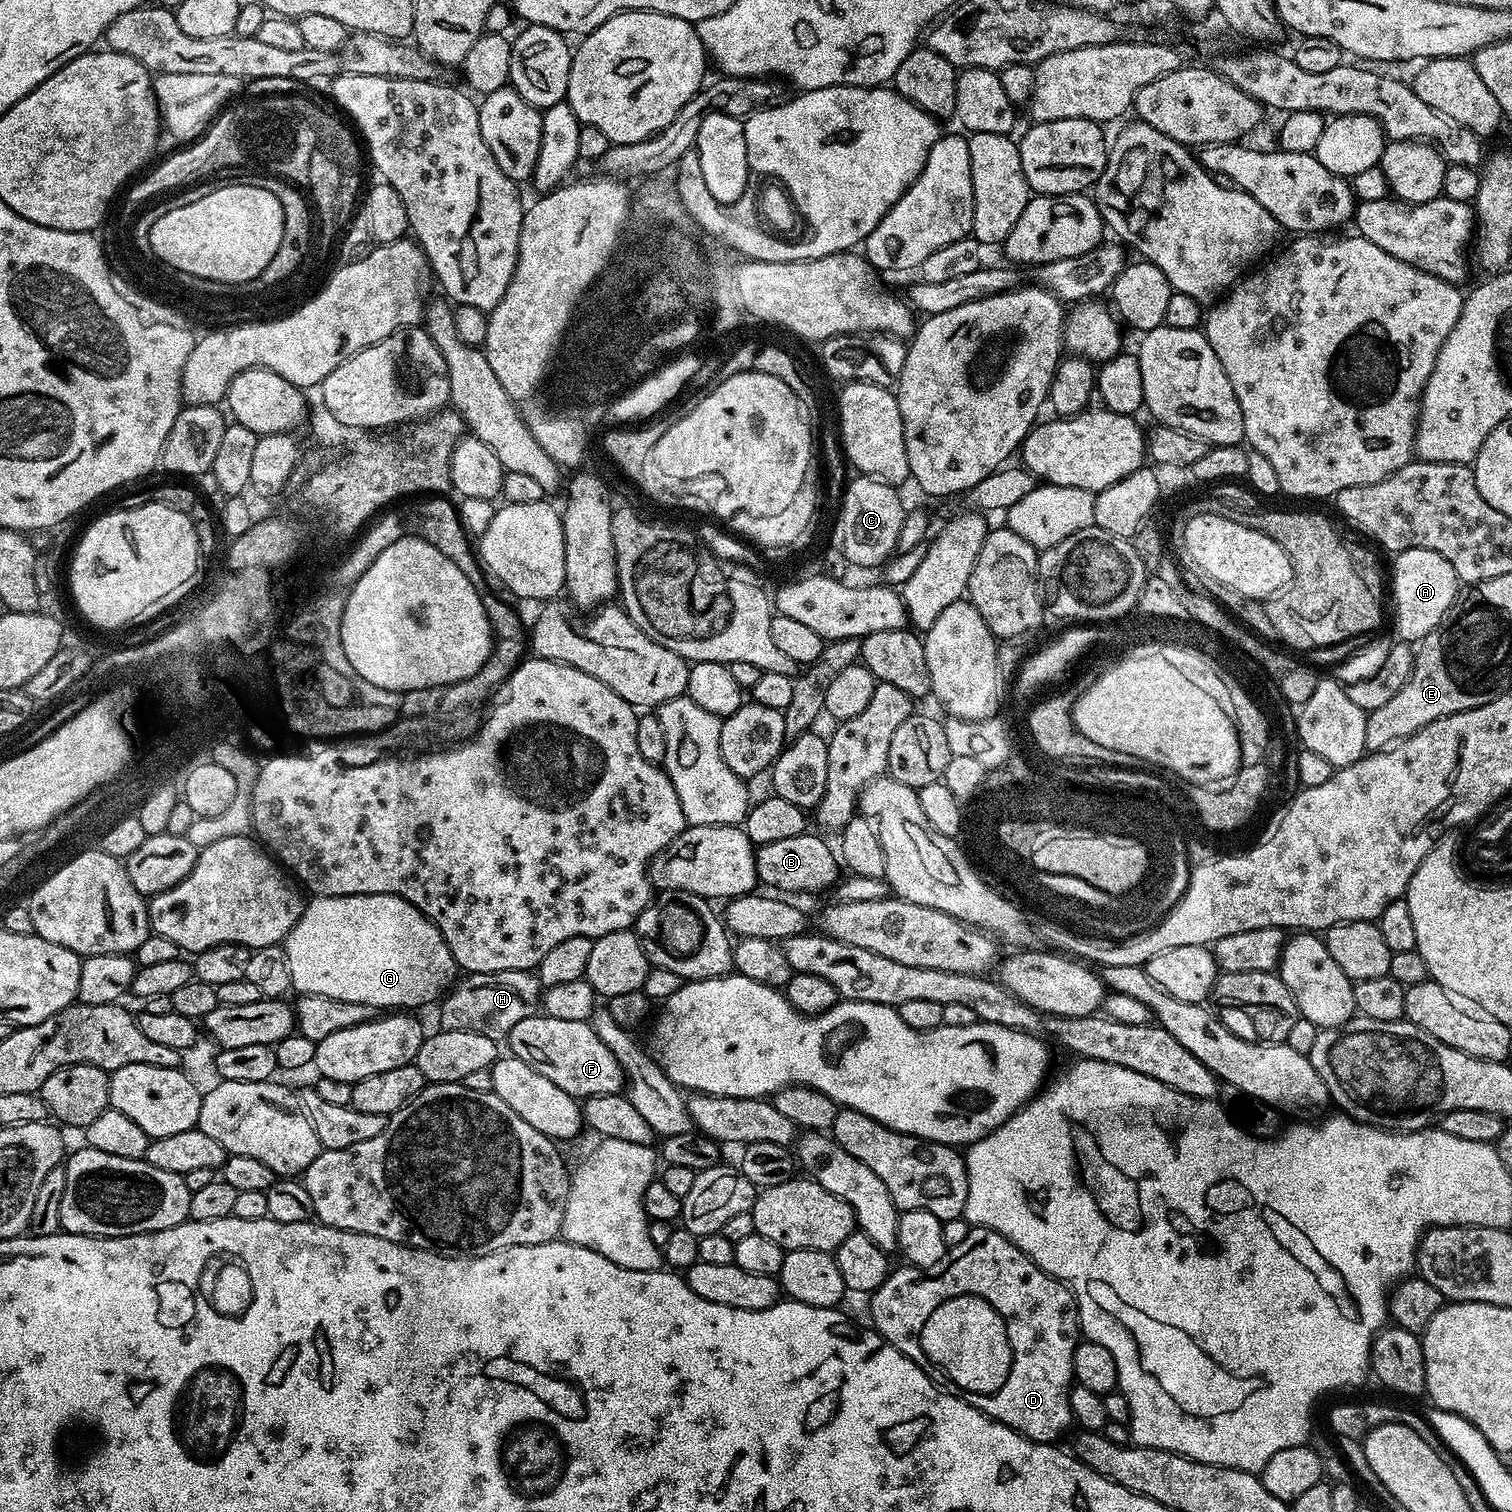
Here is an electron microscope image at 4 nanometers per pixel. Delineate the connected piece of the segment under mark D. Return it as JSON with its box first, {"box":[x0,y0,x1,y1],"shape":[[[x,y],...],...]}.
{"box":[867,1226,1082,1444],"shape":[[[979,1226],[969,1227],[966,1238],[958,1242],[958,1246],[949,1248],[944,1253],[942,1262],[934,1262],[934,1266],[929,1268],[903,1267],[897,1272],[896,1269],[889,1271],[882,1286],[878,1286],[867,1297],[868,1316],[872,1319],[871,1327],[874,1331],[886,1342],[890,1342],[894,1350],[906,1354],[910,1362],[923,1365],[926,1359],[920,1345],[920,1335],[930,1314],[955,1296],[977,1296],[978,1299],[984,1299],[1005,1322],[1009,1344],[1012,1347],[1012,1365],[1009,1377],[996,1393],[965,1392],[963,1398],[982,1414],[1002,1422],[1016,1432],[1021,1432],[1028,1440],[1039,1444],[1056,1444],[1059,1436],[1074,1424],[1068,1392],[1074,1383],[1074,1350],[1081,1339],[1082,1329],[1080,1314],[1076,1310],[1076,1298],[1071,1287],[1051,1276],[1049,1272],[1041,1270],[1026,1253],[1018,1250],[1018,1246],[1014,1246],[1002,1234]]]}

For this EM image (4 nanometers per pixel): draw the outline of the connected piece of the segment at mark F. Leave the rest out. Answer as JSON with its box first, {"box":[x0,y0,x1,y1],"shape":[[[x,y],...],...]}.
{"box":[506,1014,625,1098],"shape":[[[533,1014],[522,1018],[506,1037],[507,1051],[518,1057],[526,1066],[538,1070],[542,1078],[550,1078],[554,1086],[566,1090],[566,1094],[587,1098],[598,1094],[621,1094],[625,1091],[623,1067],[598,1038],[588,1020],[565,1022],[562,1018],[550,1018]]]}

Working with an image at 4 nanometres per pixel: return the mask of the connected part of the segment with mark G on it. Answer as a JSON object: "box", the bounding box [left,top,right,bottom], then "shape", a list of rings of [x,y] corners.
{"box":[282,894,457,1010],"shape":[[[354,894],[353,896],[318,896],[309,899],[297,924],[290,930],[282,947],[288,960],[291,987],[300,994],[326,994],[326,998],[342,998],[342,1002],[362,1002],[378,1010],[416,1010],[419,1004],[439,1001],[449,991],[450,985],[457,979],[456,959],[450,954],[442,934],[410,902],[394,894]]]}

